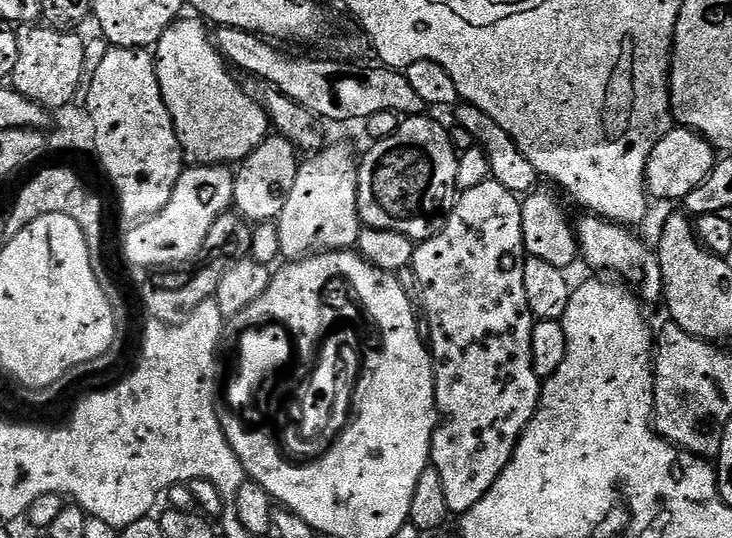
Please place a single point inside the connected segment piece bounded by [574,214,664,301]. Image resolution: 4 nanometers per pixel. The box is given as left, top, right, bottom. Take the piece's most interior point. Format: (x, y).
(609, 247)

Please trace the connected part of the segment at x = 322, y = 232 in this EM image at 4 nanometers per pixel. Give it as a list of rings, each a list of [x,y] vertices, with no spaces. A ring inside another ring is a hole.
[[[332,144],[309,155],[294,178],[294,190],[275,221],[281,257],[295,262],[318,252],[342,252],[356,248],[360,237],[358,214],[358,160],[344,144]]]

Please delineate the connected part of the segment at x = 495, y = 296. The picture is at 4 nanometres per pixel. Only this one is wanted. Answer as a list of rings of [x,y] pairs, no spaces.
[[[491,178],[470,190],[460,192],[454,210],[444,224],[444,229],[434,238],[421,240],[416,244],[416,253],[411,263],[414,273],[422,282],[426,314],[430,324],[430,332],[426,340],[432,353],[432,373],[436,375],[436,411],[442,417],[432,436],[430,464],[431,467],[438,470],[438,478],[442,478],[442,490],[446,493],[446,506],[449,513],[452,514],[463,514],[470,510],[470,506],[478,506],[478,502],[482,502],[486,490],[490,490],[490,486],[494,486],[494,482],[498,482],[502,470],[506,470],[506,466],[512,461],[516,444],[528,423],[534,418],[536,408],[540,404],[542,377],[534,370],[534,362],[530,354],[534,317],[526,302],[526,285],[522,283],[522,266],[526,259],[526,253],[522,234],[521,203],[521,197],[517,193],[506,190],[506,186],[502,186]]]

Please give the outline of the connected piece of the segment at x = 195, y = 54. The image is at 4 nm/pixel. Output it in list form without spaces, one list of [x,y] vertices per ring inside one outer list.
[[[178,18],[170,27],[162,34],[162,38],[154,46],[154,55],[156,58],[156,73],[158,74],[158,86],[164,95],[166,102],[166,110],[170,114],[170,118],[174,122],[174,130],[178,134],[178,142],[180,149],[184,151],[185,161],[191,162],[193,165],[235,165],[237,162],[243,162],[257,146],[259,146],[265,138],[270,134],[270,121],[268,113],[264,110],[264,105],[259,99],[256,100],[252,96],[244,93],[244,88],[238,81],[232,77],[233,69],[230,67],[228,60],[221,55],[220,49],[217,48],[213,33],[208,28],[209,25],[203,19],[192,18],[196,20],[184,20]]]

